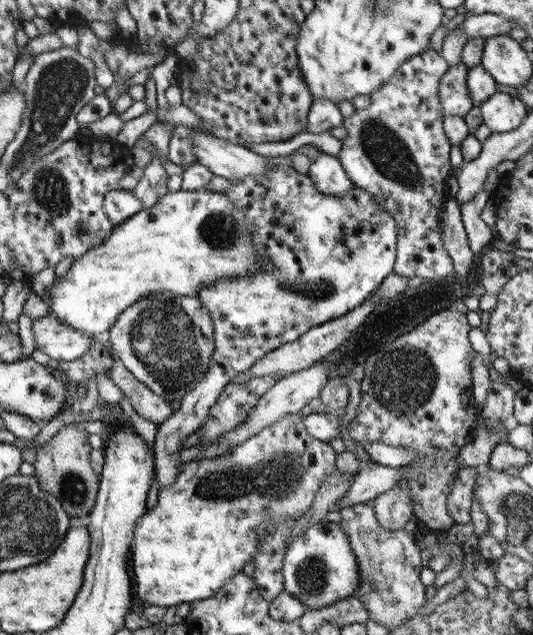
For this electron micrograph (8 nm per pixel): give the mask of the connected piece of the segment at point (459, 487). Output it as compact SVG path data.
M465 466L459 468L454 476L454 482L447 495L446 509L455 524L470 522L470 500L476 482L475 470L477 468Z

